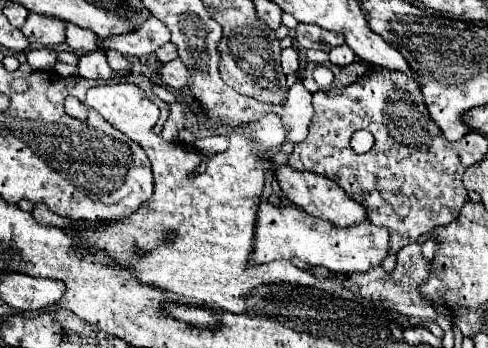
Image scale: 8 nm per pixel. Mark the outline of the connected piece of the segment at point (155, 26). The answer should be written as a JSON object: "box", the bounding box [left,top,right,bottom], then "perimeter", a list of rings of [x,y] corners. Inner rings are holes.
{"box":[98,16,170,56],"perimeter":[[[150,16],[138,30],[124,34],[124,36],[116,36],[110,42],[98,40],[98,46],[104,50],[108,48],[118,50],[126,56],[128,54],[142,56],[142,54],[154,54],[166,42],[170,42],[170,30],[156,16]]]}

